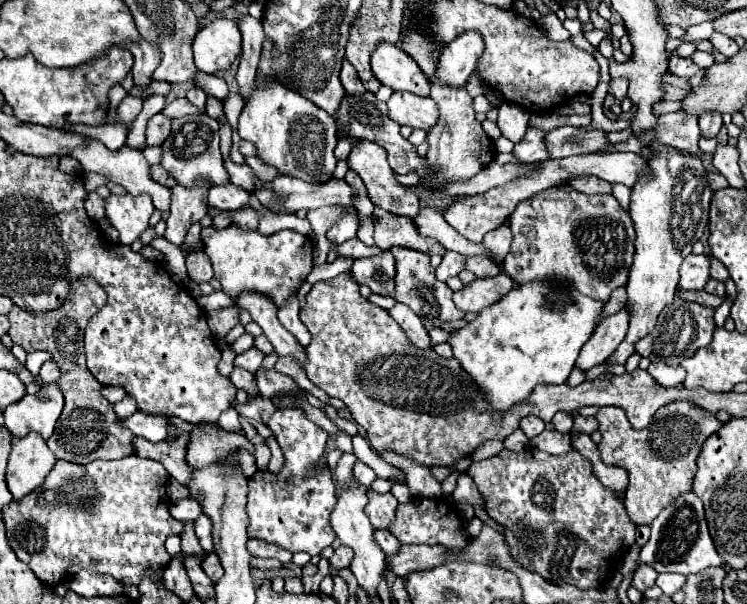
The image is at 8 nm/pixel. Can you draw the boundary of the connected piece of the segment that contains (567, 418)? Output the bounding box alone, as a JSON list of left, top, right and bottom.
[552,411,574,433]

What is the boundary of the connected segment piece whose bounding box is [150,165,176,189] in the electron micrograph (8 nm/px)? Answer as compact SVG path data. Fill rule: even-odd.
M152 165L150 167L150 177L156 181L156 183L160 183L160 185L164 185L164 187L174 187L176 185L176 181L160 167L160 165Z

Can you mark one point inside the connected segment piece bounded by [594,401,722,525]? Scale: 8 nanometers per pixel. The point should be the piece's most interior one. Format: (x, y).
(661, 460)

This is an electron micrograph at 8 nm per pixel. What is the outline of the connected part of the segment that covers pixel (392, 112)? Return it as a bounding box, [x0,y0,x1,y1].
[388,91,438,129]

